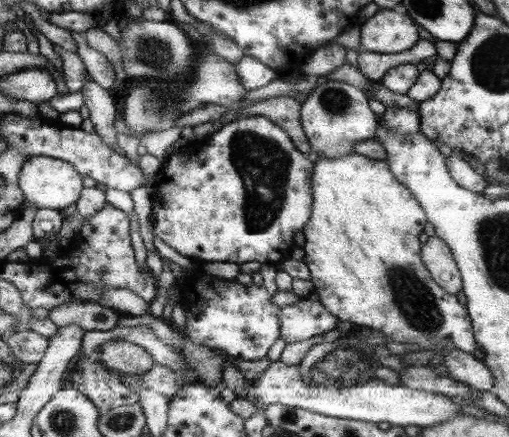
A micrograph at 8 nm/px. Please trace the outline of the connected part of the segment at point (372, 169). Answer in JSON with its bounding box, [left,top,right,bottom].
[301,152,479,354]

